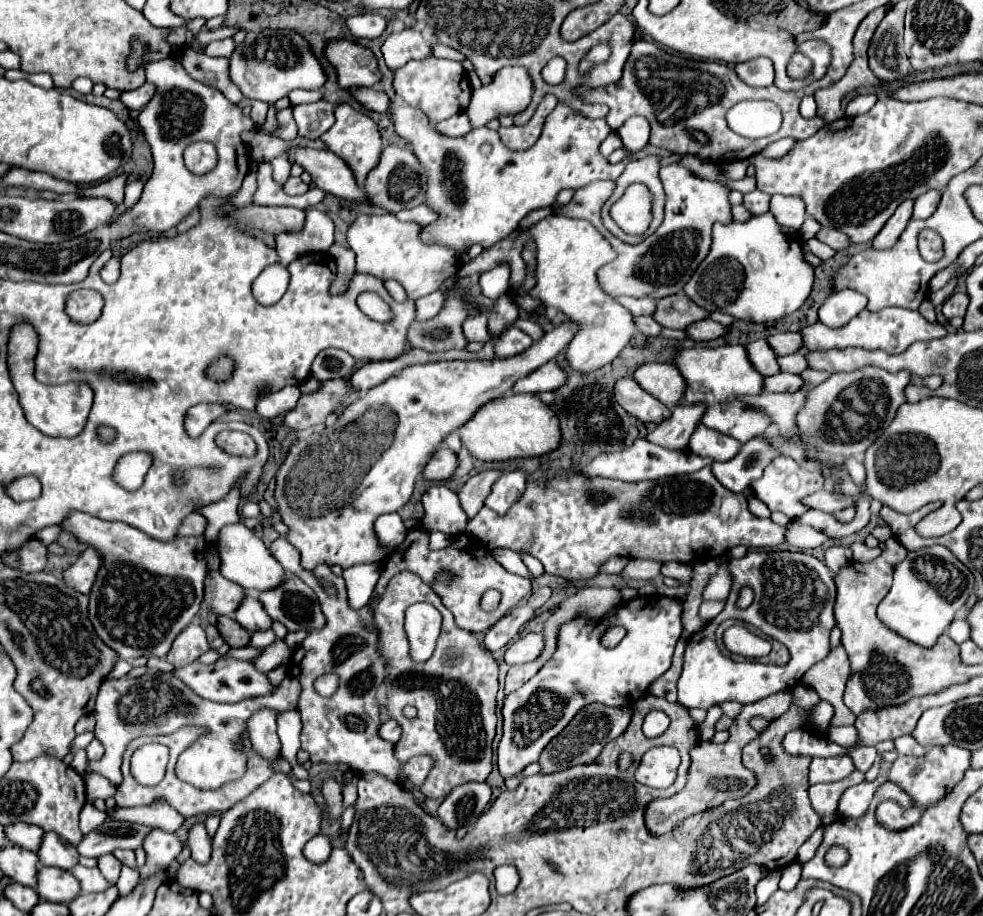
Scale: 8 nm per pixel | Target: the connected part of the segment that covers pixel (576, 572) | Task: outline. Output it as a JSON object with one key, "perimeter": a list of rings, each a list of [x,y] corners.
{"perimeter":[[[703,467],[691,475],[637,483],[565,475],[557,477],[557,481],[549,481],[547,487],[527,485],[521,501],[503,517],[483,507],[497,477],[499,471],[481,471],[461,487],[459,501],[467,519],[471,519],[465,533],[489,551],[505,547],[529,553],[543,563],[547,573],[567,581],[595,577],[601,565],[613,555],[691,565],[693,561],[717,559],[735,545],[775,549],[785,543],[787,527],[775,525],[771,519],[755,517],[747,509],[745,495],[725,489],[713,477],[711,467]]]}

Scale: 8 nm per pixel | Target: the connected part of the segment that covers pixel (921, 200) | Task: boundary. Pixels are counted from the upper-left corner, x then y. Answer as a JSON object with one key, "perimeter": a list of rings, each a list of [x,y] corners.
{"perimeter":[[[929,191],[921,197],[917,197],[915,205],[913,205],[913,219],[927,219],[937,209],[939,199],[941,199],[939,191]]]}

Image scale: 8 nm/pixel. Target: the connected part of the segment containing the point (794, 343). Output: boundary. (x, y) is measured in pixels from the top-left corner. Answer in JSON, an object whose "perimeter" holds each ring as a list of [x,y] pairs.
{"perimeter":[[[779,333],[769,337],[769,345],[777,355],[791,355],[803,347],[803,337],[801,333]]]}

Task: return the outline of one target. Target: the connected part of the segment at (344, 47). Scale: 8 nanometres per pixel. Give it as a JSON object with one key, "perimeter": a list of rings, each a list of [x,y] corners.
{"perimeter":[[[331,41],[325,47],[327,59],[337,69],[339,87],[373,87],[381,81],[381,71],[371,49],[351,41]]]}

